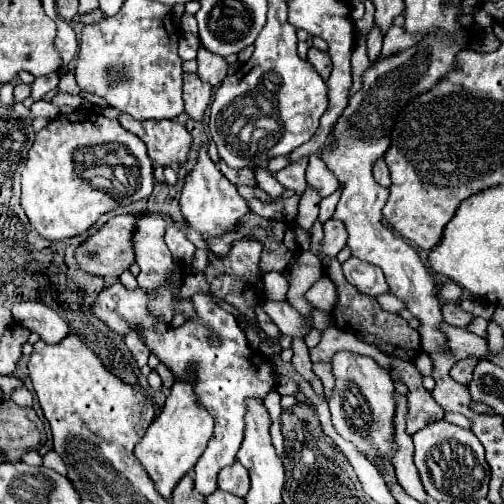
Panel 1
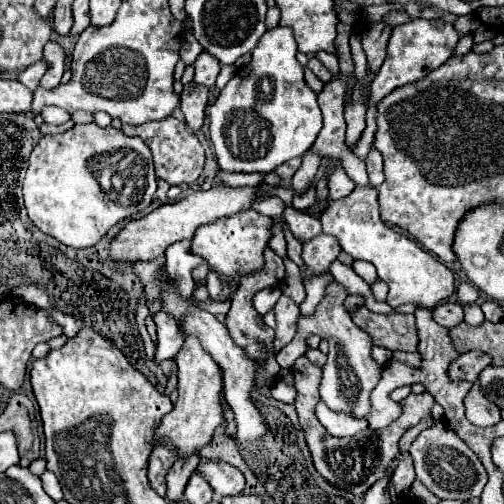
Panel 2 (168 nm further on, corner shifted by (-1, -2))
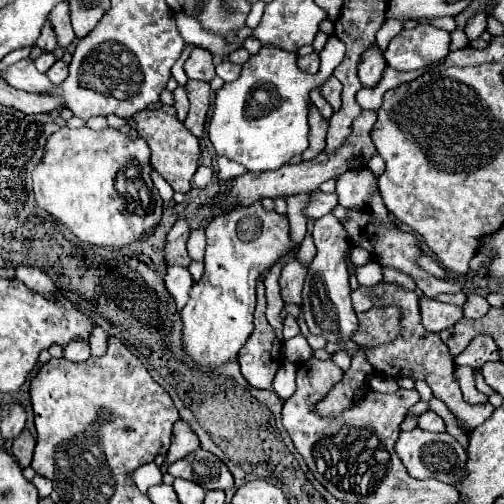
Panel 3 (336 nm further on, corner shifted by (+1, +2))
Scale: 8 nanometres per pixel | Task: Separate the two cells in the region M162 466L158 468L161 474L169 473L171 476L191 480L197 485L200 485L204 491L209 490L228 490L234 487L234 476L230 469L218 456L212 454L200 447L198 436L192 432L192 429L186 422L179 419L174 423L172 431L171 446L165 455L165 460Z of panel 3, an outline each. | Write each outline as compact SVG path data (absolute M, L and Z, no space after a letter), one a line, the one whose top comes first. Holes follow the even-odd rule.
M182 419L177 420L172 431L171 446L165 455L164 463L158 468L158 471L163 475L167 474L170 464L185 458L199 447L198 436L192 432L186 422L182 421Z
M202 447L169 466L171 476L191 480L204 491L228 490L234 487L234 476L218 456Z

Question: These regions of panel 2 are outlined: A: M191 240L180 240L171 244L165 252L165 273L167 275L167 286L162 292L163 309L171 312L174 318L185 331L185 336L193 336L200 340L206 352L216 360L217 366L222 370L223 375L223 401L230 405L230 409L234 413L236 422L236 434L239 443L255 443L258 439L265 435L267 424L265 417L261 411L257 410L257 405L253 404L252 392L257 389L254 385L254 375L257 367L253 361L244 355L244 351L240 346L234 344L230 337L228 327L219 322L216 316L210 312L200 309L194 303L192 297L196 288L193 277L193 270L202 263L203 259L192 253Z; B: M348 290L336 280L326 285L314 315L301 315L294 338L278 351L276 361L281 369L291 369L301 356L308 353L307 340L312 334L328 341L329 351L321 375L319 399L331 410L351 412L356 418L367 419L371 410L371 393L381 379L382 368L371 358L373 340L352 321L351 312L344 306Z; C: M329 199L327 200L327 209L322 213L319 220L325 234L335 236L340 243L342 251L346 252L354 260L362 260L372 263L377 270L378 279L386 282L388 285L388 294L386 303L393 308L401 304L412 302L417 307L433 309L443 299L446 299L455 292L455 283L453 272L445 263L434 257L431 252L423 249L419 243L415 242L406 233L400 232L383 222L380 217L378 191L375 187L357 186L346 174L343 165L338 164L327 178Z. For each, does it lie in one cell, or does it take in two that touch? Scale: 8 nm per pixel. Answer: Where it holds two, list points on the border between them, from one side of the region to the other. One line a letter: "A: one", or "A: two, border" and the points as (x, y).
A: two, border (167, 277), (172, 280), (174, 292), (180, 298), (191, 297)
B: one
C: two, border (357, 186), (344, 197), (337, 199), (329, 198)

